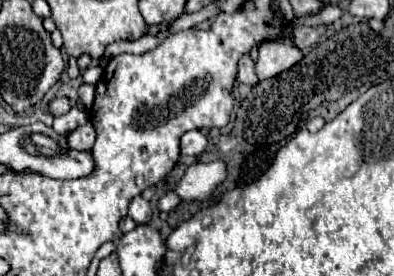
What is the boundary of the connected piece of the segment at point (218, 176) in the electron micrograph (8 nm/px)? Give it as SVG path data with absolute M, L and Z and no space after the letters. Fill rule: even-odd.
M195 162L187 168L183 180L173 188L181 200L207 200L213 190L225 180L225 164L215 162Z

